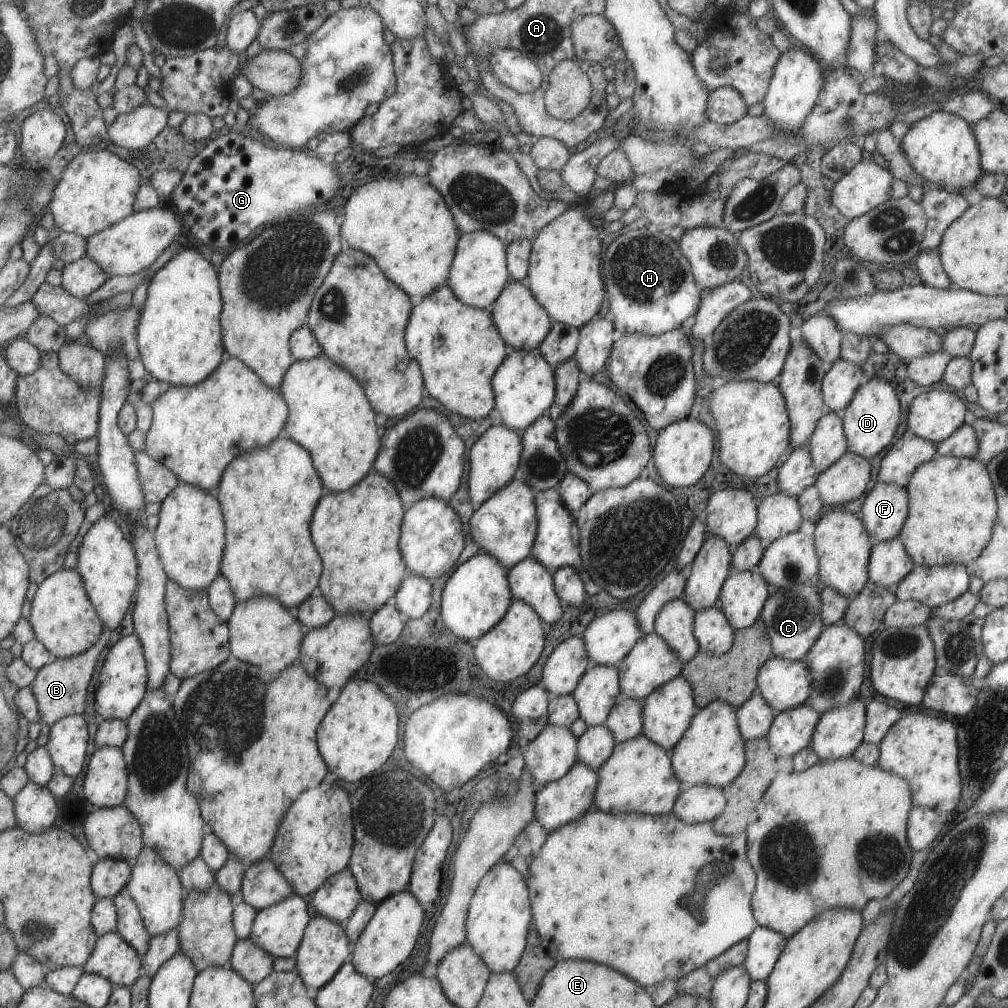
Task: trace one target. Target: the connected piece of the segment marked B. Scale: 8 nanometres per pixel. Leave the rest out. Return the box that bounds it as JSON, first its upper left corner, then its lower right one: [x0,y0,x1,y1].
[29,626,110,727]

